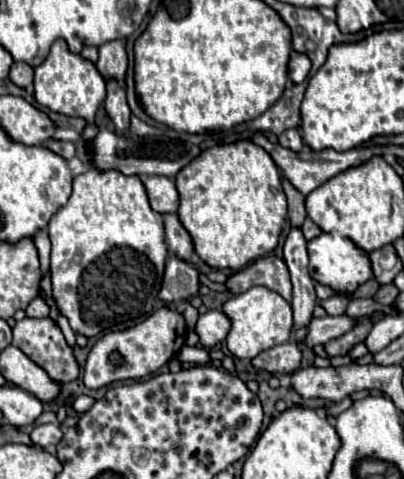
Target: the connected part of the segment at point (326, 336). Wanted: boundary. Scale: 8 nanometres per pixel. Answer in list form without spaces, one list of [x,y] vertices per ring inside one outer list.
[[[337,315],[337,317],[321,317],[321,319],[313,319],[309,325],[309,335],[307,335],[307,345],[317,345],[317,343],[329,343],[331,339],[341,337],[343,333],[351,331],[355,327],[357,319],[349,317],[349,315]]]

